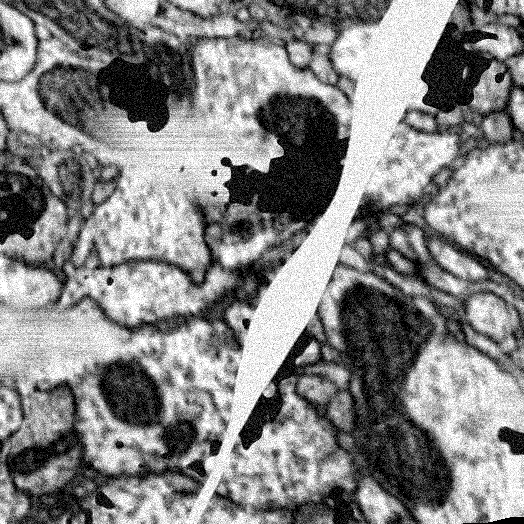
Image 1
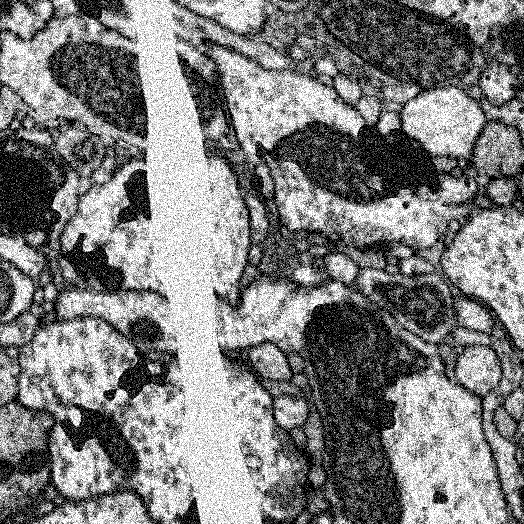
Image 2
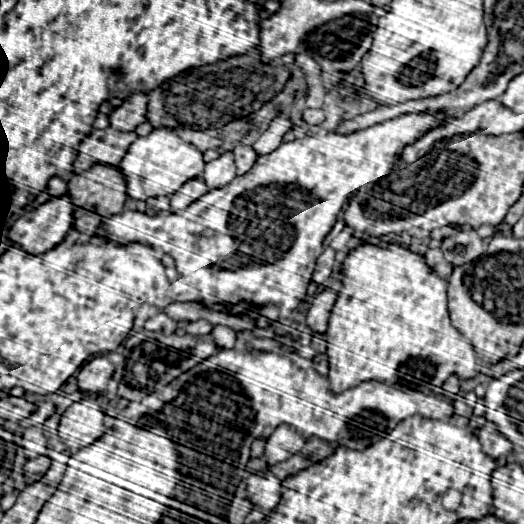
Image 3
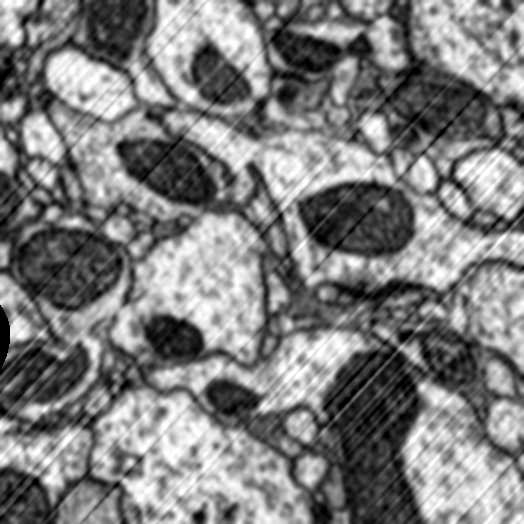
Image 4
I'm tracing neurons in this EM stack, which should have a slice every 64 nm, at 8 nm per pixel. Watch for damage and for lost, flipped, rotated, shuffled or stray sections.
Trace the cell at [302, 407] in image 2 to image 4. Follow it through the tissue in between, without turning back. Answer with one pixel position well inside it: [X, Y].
[311, 469]

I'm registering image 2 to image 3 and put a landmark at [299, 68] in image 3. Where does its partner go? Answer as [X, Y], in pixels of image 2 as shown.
[326, 6]

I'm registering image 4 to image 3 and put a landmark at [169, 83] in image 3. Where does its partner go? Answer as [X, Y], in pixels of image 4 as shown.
[485, 97]

